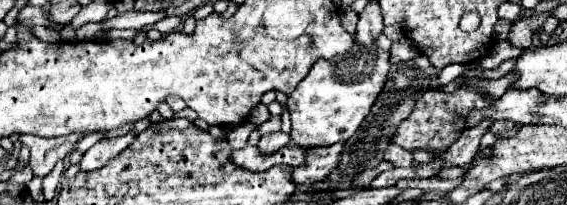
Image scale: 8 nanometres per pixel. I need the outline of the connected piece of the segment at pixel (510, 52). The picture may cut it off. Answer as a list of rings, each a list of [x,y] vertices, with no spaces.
[[[499,40],[499,42],[495,42],[495,44],[491,46],[489,54],[481,58],[481,66],[485,66],[485,68],[497,68],[499,64],[503,64],[503,62],[507,62],[507,60],[519,56],[521,52],[523,52],[523,50],[513,48],[507,40]]]

